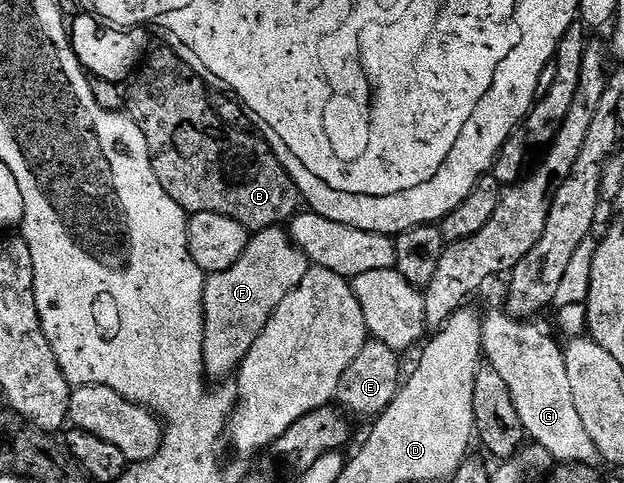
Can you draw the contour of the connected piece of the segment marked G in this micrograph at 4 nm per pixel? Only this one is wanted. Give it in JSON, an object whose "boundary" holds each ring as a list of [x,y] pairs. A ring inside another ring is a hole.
{"boundary":[[[499,310],[482,315],[483,353],[486,365],[494,368],[497,376],[505,380],[505,388],[509,388],[509,396],[513,398],[513,408],[521,418],[524,435],[532,443],[547,449],[556,463],[598,463],[599,450],[593,440],[589,440],[589,432],[585,432],[585,424],[581,424],[577,404],[573,404],[573,392],[569,392],[564,347],[558,346],[537,327],[530,326],[530,321]]]}

